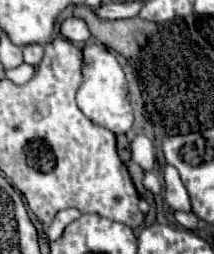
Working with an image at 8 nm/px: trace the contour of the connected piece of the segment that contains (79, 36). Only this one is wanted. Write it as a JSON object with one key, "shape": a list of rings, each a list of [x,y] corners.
{"shape":[[[70,16],[68,20],[62,22],[62,36],[66,36],[70,42],[84,44],[90,38],[90,30],[82,18]]]}

